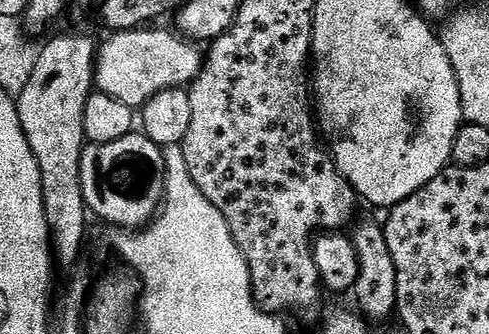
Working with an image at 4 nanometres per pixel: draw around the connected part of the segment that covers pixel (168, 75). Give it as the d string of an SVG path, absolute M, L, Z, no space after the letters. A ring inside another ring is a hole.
M144 25L108 34L95 56L95 87L133 109L143 108L157 93L170 87L186 88L199 75L205 55L192 40L171 31L162 31L159 25Z

